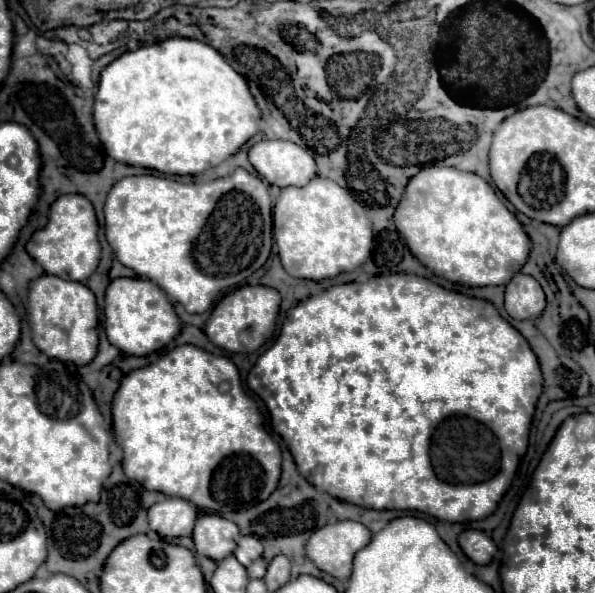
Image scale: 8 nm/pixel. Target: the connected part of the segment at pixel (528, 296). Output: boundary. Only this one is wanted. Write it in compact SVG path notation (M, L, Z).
M515 274L505 286L505 310L513 320L541 316L545 310L545 294L539 282L527 274Z

